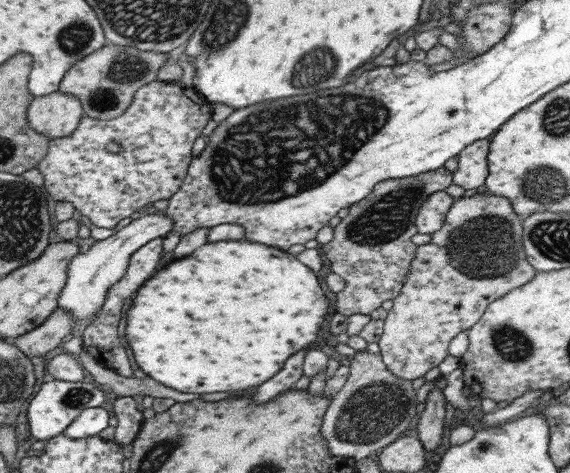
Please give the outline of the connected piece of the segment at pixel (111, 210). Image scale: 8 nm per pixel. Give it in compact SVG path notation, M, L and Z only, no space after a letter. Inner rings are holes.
M151 81L140 87L130 106L116 118L96 120L87 115L79 121L69 137L49 141L45 157L36 167L44 175L44 190L56 201L73 204L97 227L113 228L121 219L148 203L163 201L179 191L189 164L195 139L211 118L211 104L180 83Z

